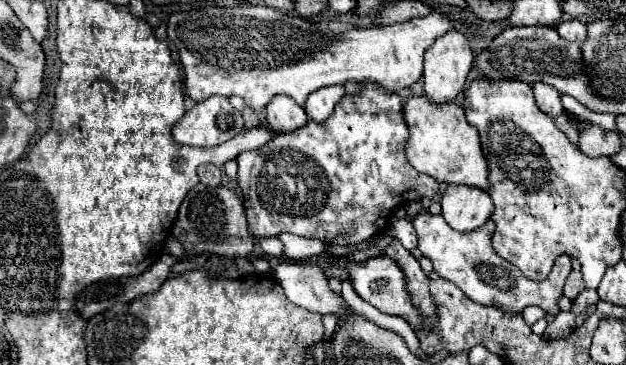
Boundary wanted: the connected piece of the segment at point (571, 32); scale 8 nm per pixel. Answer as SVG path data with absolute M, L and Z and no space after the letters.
M577 19L559 23L559 25L557 25L557 31L559 31L559 35L563 35L565 39L575 41L575 43L579 43L579 45L587 39L587 23L577 21Z

